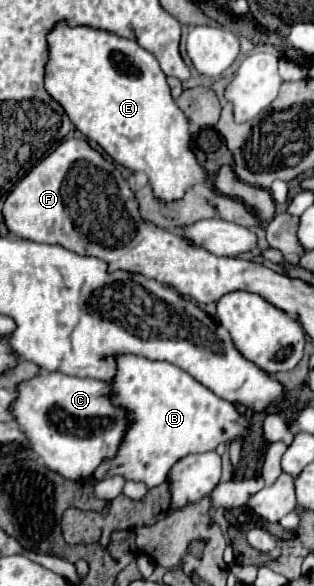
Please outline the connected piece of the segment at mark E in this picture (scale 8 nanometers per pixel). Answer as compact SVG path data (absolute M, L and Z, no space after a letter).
M61 21L57 23L49 33L47 33L47 47L49 47L49 57L47 57L47 63L45 63L45 91L65 109L65 113L69 115L71 123L87 137L87 139L93 139L97 145L103 147L104 153L113 159L114 163L125 165L127 169L131 171L143 171L147 177L149 177L149 183L155 191L155 197L163 199L163 201L173 201L173 199L181 199L185 189L189 185L195 185L195 183L205 183L207 179L207 173L203 171L203 167L197 163L193 151L191 151L191 133L189 133L189 121L185 119L183 111L175 105L171 93L169 93L169 85L165 81L165 73L161 71L157 59L147 51L143 49L137 41L131 41L131 39L123 39L115 33L109 33L105 29L93 29L89 25L69 25L67 21Z

